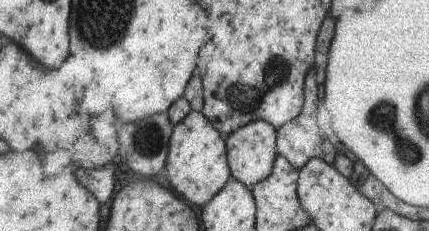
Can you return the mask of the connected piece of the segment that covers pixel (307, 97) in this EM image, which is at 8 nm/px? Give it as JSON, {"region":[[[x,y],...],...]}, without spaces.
{"region":[[[316,69],[309,71],[304,79],[304,107],[295,119],[279,128],[279,139],[277,140],[277,153],[288,158],[291,164],[298,170],[304,167],[313,158],[323,158],[329,165],[335,161],[335,147],[325,145],[327,139],[319,133],[317,127],[317,103],[319,103],[319,87],[316,81]]]}

